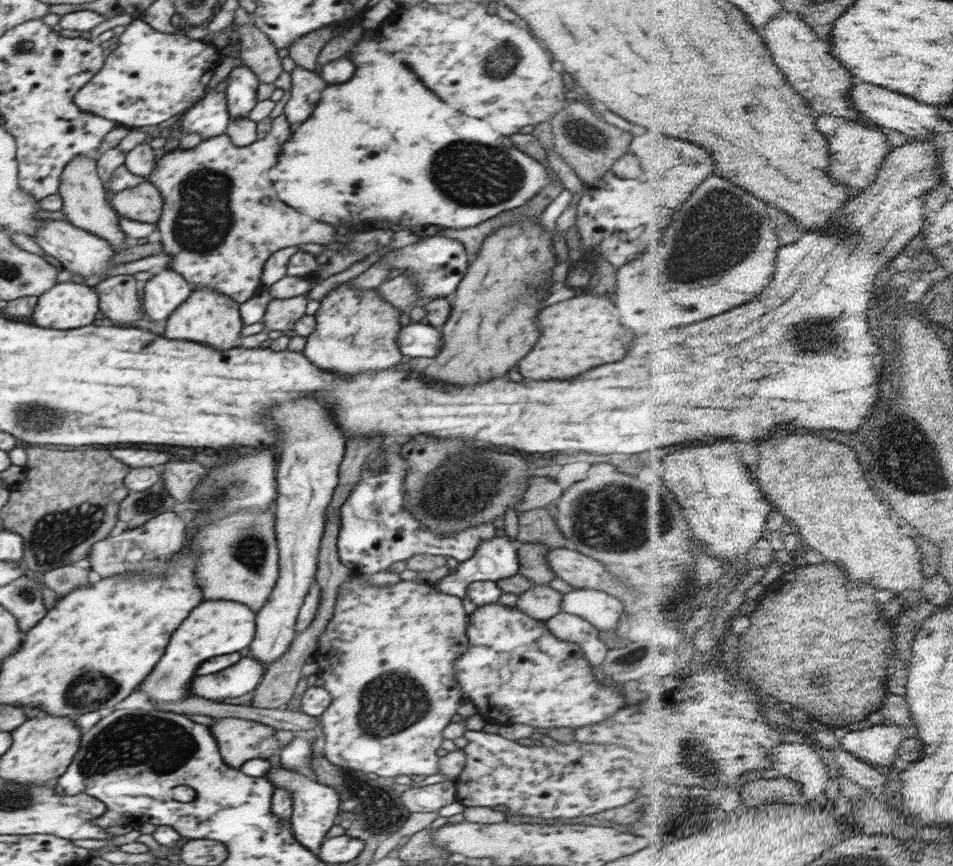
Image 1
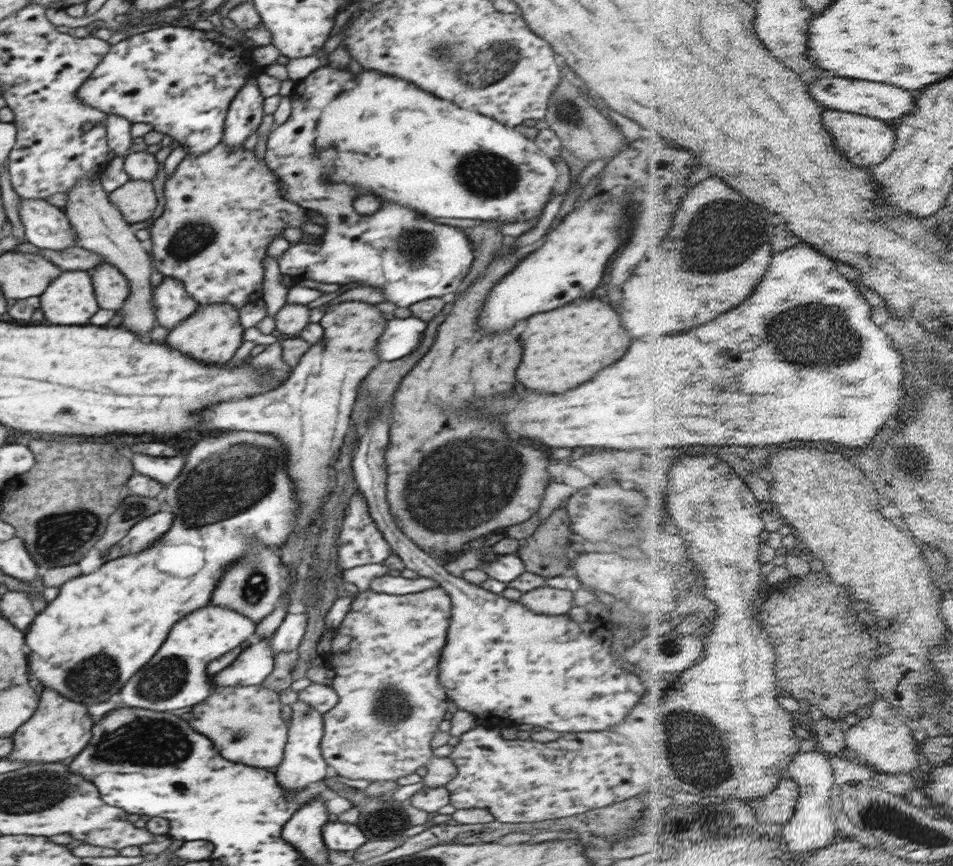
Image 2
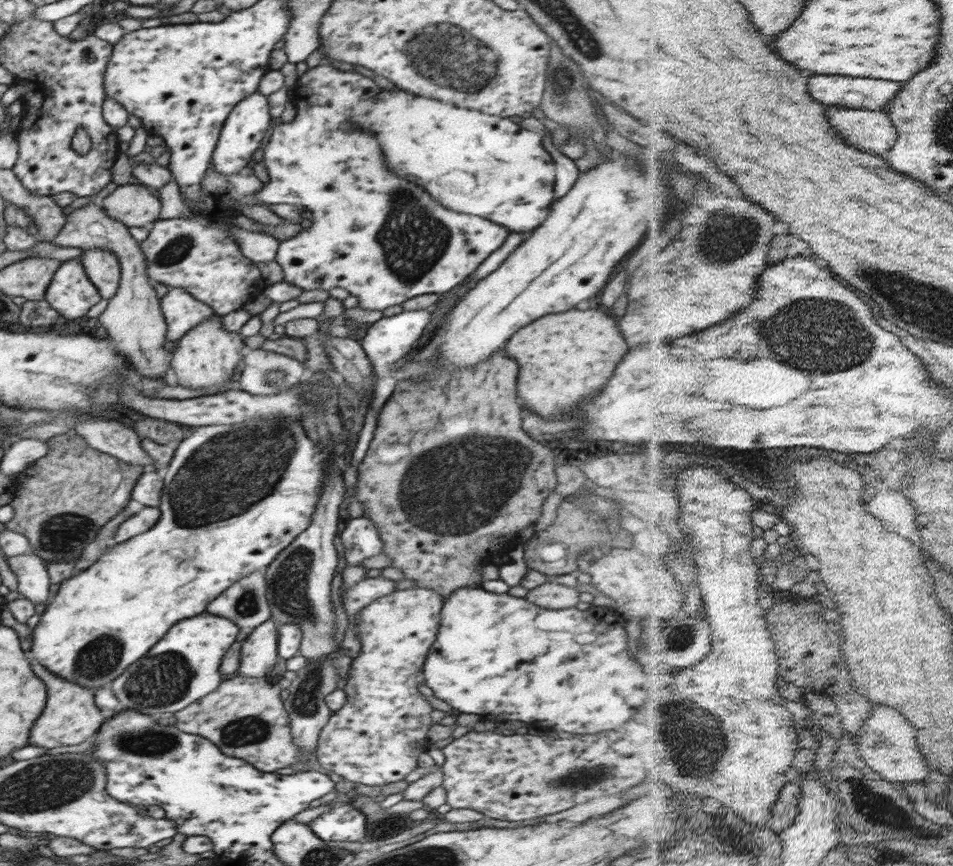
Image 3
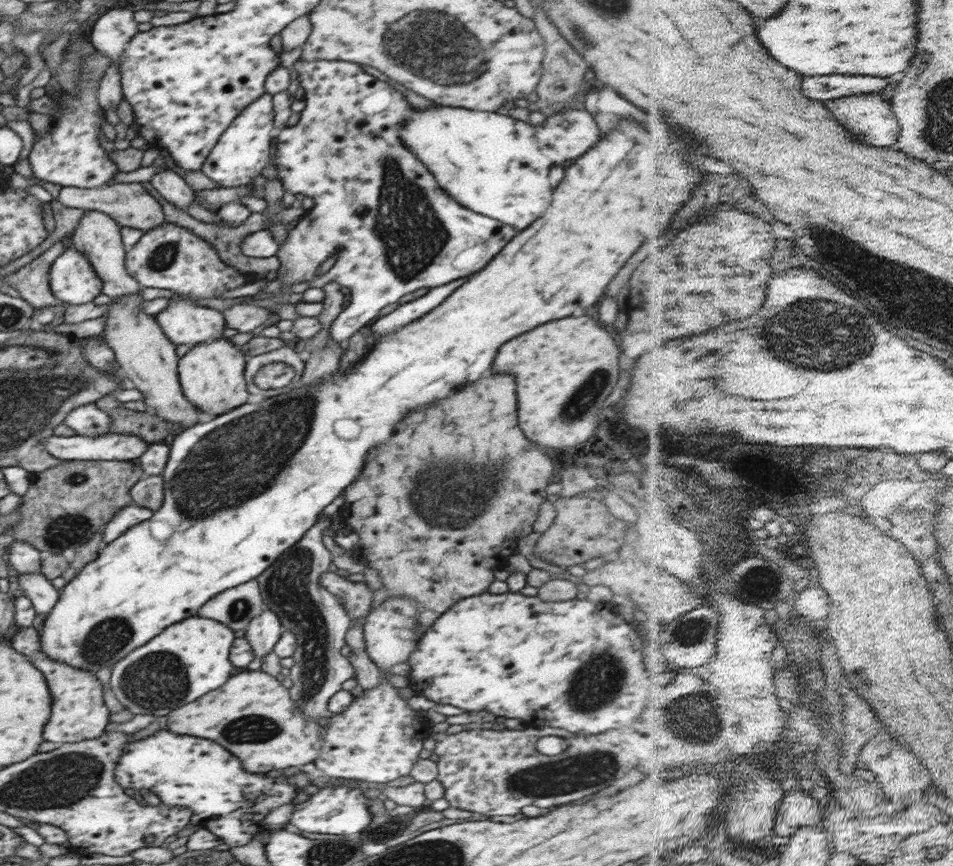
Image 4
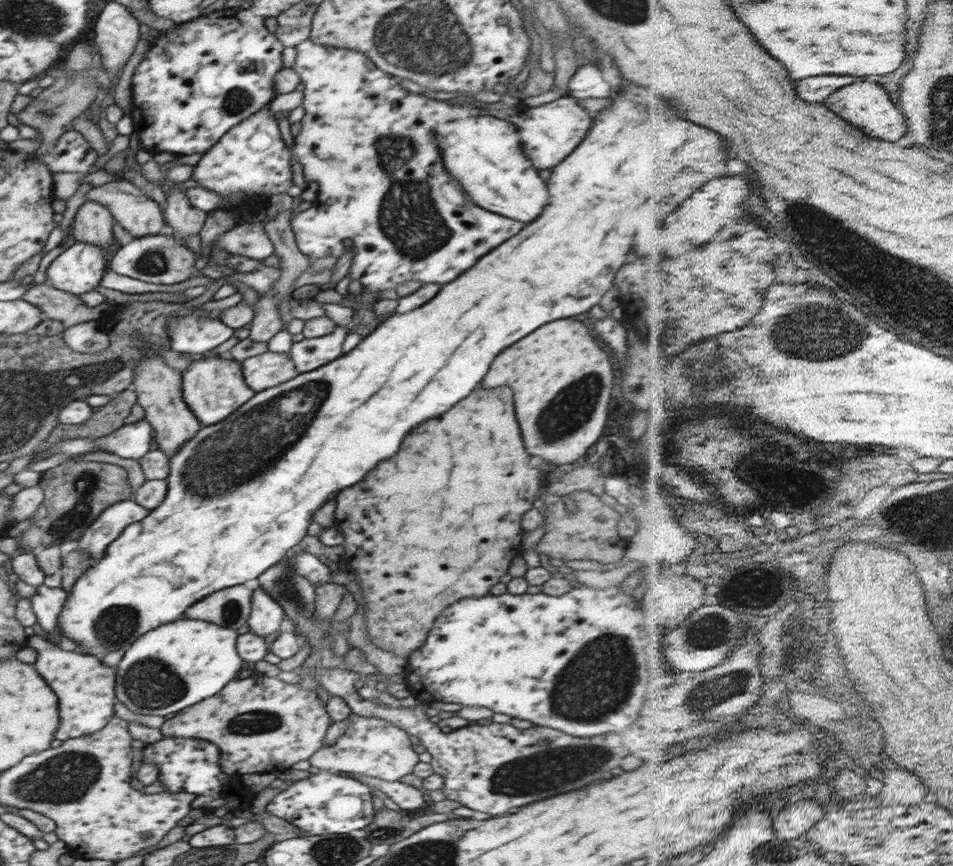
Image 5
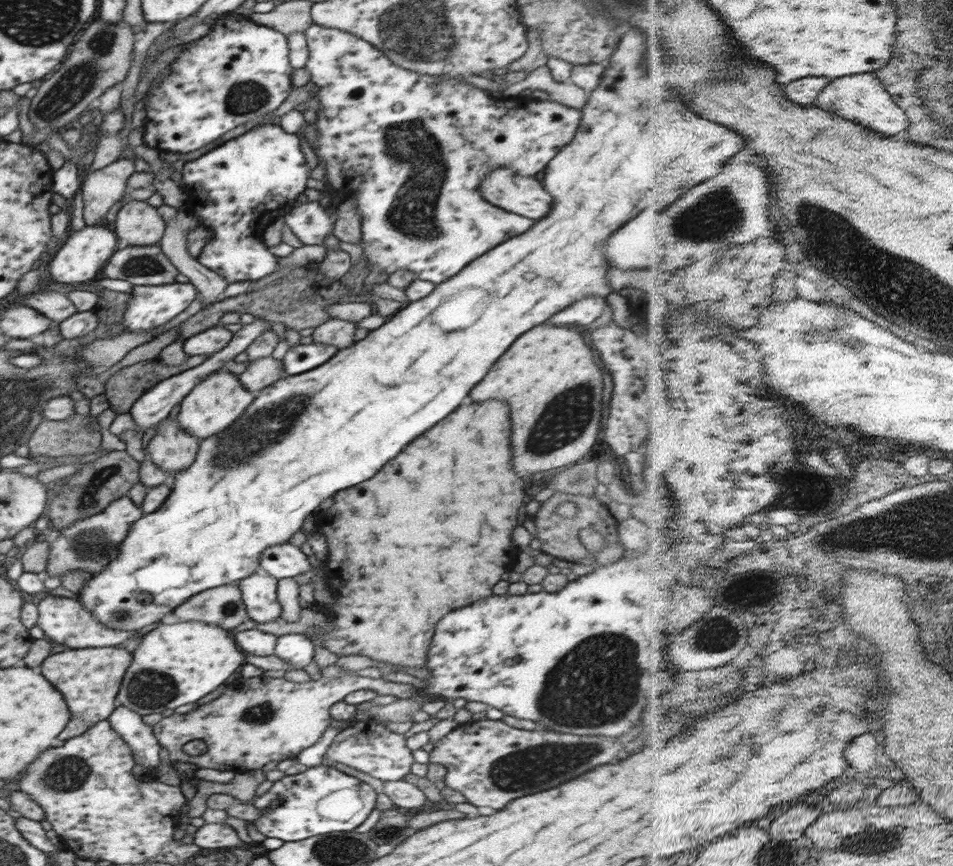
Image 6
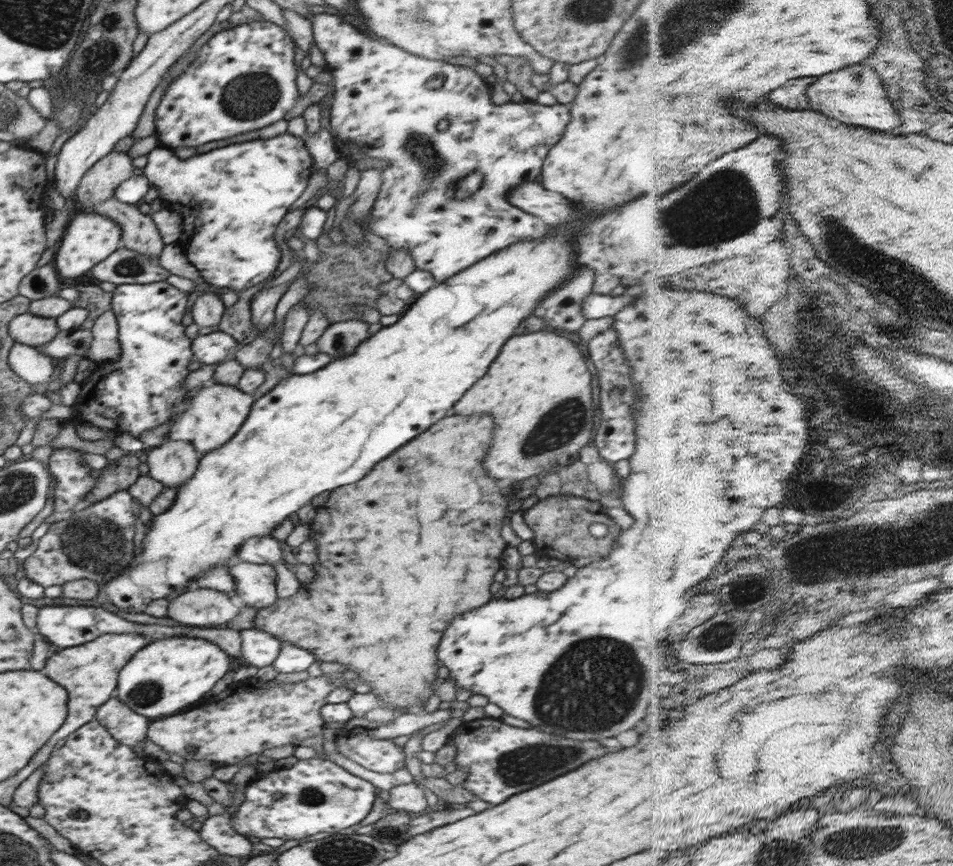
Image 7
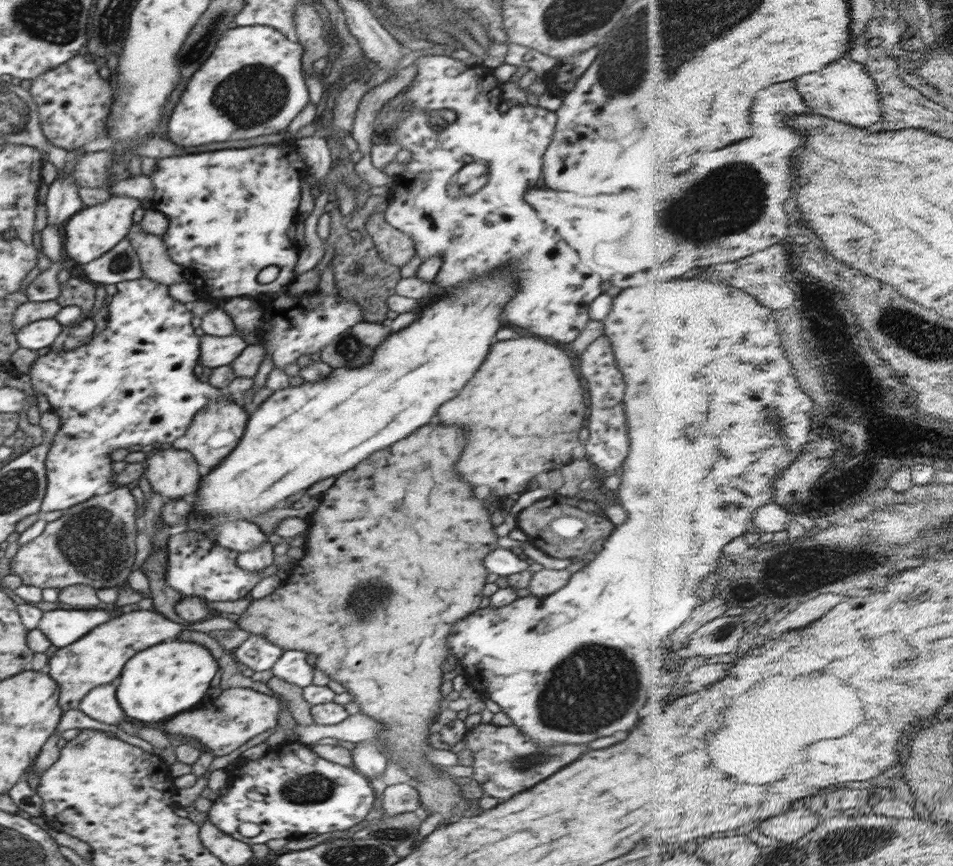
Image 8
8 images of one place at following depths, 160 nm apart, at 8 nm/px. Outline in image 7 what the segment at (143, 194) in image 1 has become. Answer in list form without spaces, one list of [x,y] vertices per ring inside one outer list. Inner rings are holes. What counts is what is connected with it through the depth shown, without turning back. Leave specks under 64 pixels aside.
[[[115,197],[95,206],[94,210],[120,225],[123,248],[152,258],[161,255],[166,244],[150,213],[143,214],[138,206],[120,202]]]

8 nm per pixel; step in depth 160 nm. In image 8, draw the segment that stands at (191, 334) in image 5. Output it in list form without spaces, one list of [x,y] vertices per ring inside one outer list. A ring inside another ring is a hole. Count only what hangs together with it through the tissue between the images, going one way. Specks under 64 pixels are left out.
[[[205,334],[200,339],[199,360],[203,366],[218,368],[229,365],[247,347],[247,342],[238,334],[212,336]]]

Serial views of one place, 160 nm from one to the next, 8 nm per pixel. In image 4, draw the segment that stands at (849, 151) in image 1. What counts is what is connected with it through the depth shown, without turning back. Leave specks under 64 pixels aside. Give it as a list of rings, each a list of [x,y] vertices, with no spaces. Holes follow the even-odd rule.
[[[882,94],[850,96],[830,102],[830,110],[856,132],[864,142],[874,146],[894,146],[899,144],[902,126],[896,116],[893,103]]]

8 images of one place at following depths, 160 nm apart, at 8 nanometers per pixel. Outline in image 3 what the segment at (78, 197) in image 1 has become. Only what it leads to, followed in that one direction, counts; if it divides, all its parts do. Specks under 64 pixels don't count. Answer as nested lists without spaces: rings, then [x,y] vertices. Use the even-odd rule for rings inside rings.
[[[94,199],[79,201],[74,205],[74,211],[66,217],[67,221],[62,230],[53,238],[54,246],[76,247],[90,250],[91,248],[105,248],[113,252],[119,260],[121,279],[117,293],[108,301],[104,312],[93,325],[102,325],[107,330],[111,345],[126,358],[128,364],[142,376],[162,379],[164,372],[170,368],[164,342],[167,339],[167,324],[161,311],[160,299],[156,297],[156,290],[150,284],[147,275],[147,262],[140,243],[128,232],[123,222],[112,218],[102,207],[102,203]]]

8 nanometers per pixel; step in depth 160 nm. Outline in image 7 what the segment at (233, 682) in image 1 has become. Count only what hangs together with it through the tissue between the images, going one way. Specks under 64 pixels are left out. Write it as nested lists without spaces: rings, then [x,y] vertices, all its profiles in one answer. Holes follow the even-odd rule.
[[[236,562],[229,573],[234,579],[235,591],[245,606],[258,609],[277,601],[277,572],[272,565]]]

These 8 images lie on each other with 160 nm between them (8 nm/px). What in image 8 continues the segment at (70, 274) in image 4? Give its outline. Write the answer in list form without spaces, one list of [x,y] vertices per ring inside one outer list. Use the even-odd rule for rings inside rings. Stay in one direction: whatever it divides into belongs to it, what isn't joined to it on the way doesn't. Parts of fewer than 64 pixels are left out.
[[[110,196],[104,203],[86,207],[70,217],[61,228],[64,256],[78,264],[88,264],[114,248],[127,234],[133,224],[132,214],[141,207],[136,198]]]

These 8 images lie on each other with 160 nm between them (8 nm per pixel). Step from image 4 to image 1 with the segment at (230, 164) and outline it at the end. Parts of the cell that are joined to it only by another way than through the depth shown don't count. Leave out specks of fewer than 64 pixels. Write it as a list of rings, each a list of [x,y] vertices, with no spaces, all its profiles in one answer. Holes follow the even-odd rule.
[[[245,65],[234,67],[227,76],[225,91],[230,119],[248,118],[257,105],[257,88],[261,83]]]

